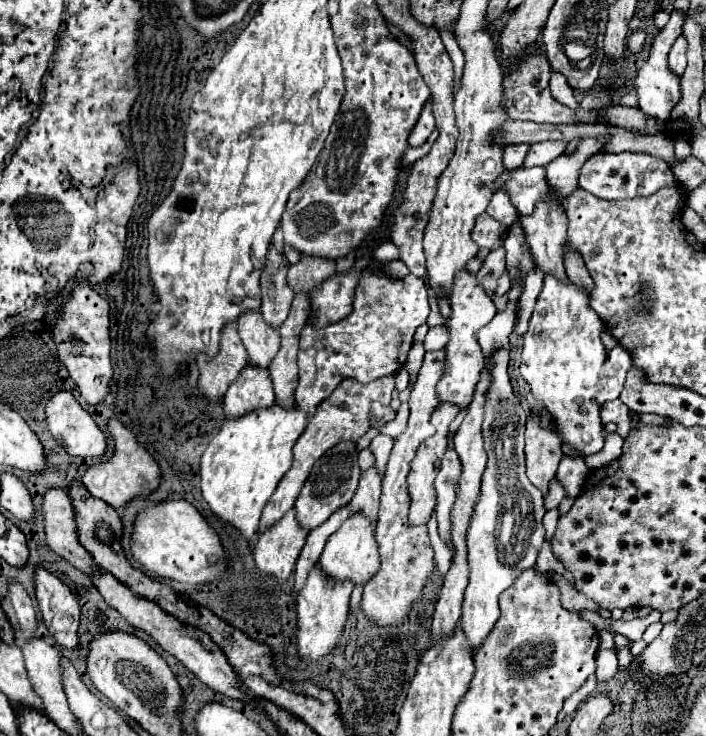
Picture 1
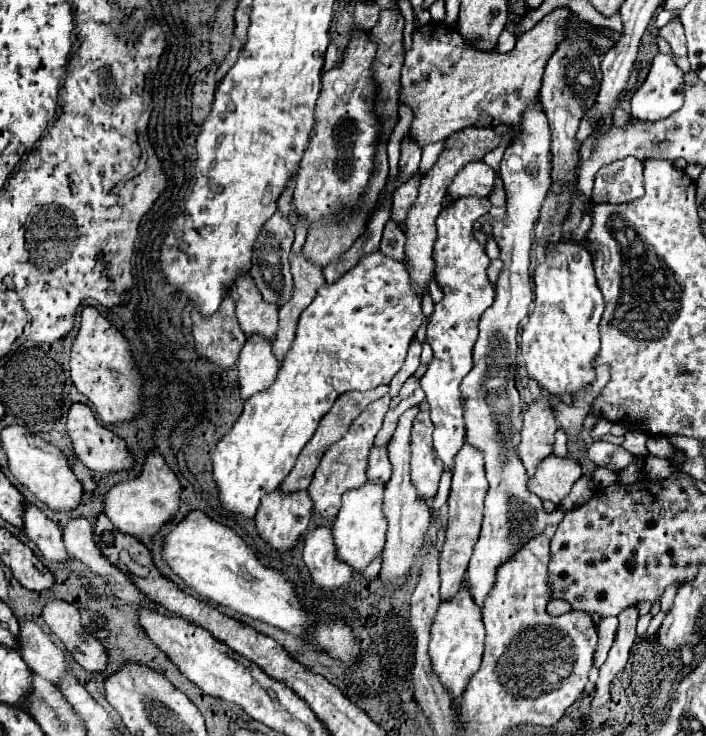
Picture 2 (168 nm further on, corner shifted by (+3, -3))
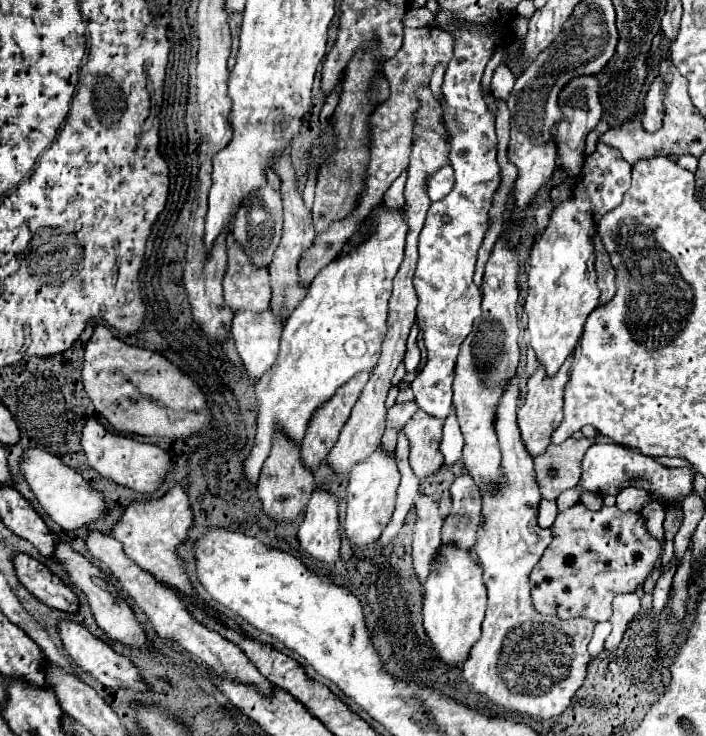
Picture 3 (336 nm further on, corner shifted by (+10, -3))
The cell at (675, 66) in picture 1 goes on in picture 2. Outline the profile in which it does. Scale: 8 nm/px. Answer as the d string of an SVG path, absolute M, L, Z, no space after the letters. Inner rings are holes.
M679 20L669 22L667 26L663 26L659 30L659 34L669 42L675 56L685 56L687 54L687 46L685 46L685 38L683 38L683 26L681 26Z

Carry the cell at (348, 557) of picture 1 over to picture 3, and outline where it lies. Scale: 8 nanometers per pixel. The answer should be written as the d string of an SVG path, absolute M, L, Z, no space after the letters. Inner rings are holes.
M378 446L364 462L352 468L344 524L346 524L346 536L354 546L366 546L380 538L382 530L392 518L398 484L400 484L400 470L396 462L396 452L384 452L382 446Z

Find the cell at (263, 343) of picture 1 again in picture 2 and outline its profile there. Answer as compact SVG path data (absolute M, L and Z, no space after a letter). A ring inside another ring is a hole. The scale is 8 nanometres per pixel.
M241 276L235 284L235 312L245 336L259 334L269 342L277 334L277 306L263 302L251 276Z

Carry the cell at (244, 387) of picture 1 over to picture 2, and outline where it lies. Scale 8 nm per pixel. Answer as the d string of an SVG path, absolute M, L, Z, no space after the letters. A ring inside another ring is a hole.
M249 336L241 350L237 370L241 400L267 390L275 382L279 370L279 362L271 352L271 344L261 336Z

